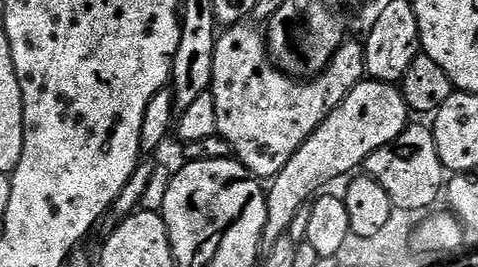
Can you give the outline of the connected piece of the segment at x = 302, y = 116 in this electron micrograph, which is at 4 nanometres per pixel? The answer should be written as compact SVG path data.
M247 21L232 23L220 34L213 53L213 77L211 78L210 93L213 101L217 101L217 134L231 146L231 155L239 160L239 164L246 171L250 171L252 176L260 181L270 181L274 179L277 173L281 173L281 169L285 169L285 165L289 165L289 157L293 157L293 153L297 153L297 149L301 149L301 145L305 145L305 141L319 128L321 121L325 121L325 117L329 117L329 113L333 113L333 109L337 109L337 105L341 105L341 101L345 101L345 97L349 97L349 93L358 83L364 82L366 75L367 53L362 42L344 42L343 46L337 49L335 56L331 58L331 64L320 75L304 81L287 75L286 72L280 70L279 67L272 63L270 55L267 54L267 40L264 32L258 26L252 25Z

